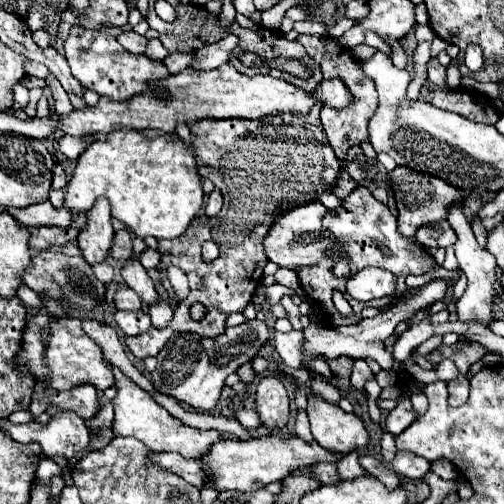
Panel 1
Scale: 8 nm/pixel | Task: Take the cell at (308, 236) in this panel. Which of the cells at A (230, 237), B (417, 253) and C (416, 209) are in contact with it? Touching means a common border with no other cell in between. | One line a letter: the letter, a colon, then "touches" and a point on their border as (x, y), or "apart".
A: touches (277, 218)
B: touches (338, 243)
C: apart

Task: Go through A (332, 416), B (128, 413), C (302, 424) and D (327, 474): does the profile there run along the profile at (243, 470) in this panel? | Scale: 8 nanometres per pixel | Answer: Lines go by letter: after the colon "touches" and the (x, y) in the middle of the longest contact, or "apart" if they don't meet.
A: touches (326, 449)
B: touches (209, 447)
C: touches (303, 439)
D: touches (321, 462)

